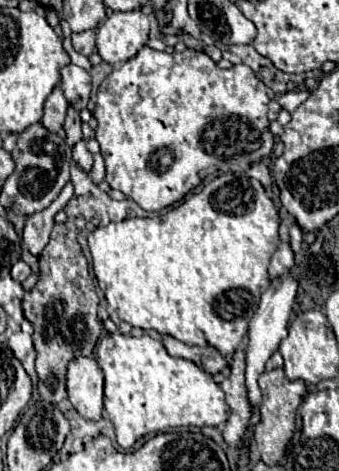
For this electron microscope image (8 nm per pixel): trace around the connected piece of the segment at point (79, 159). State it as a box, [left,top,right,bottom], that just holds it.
[72,138,92,172]

